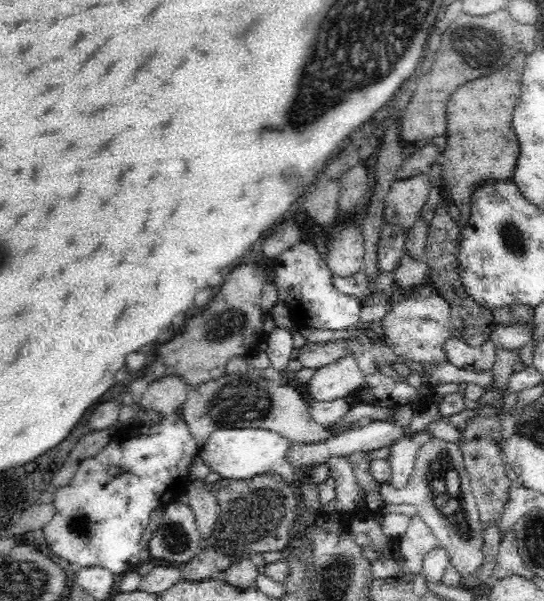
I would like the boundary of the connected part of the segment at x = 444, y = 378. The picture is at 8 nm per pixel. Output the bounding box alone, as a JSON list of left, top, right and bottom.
[423,362,495,392]

